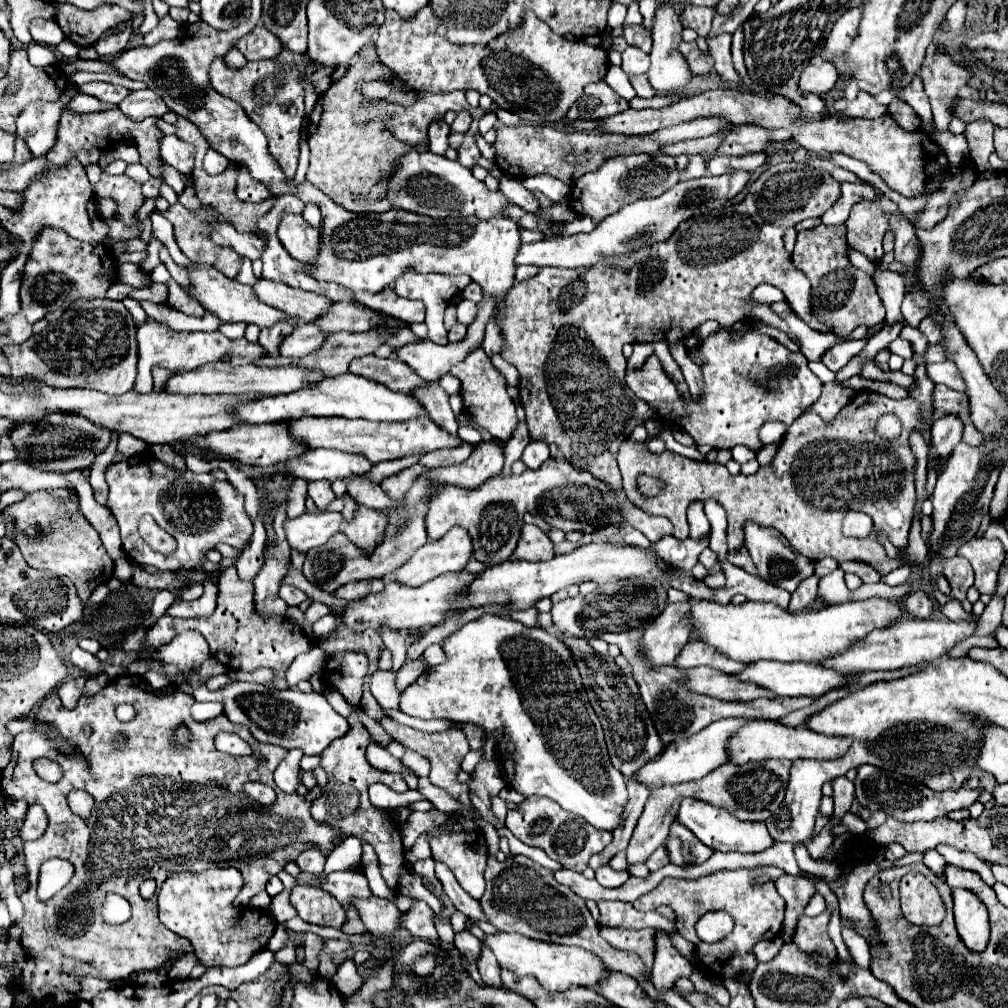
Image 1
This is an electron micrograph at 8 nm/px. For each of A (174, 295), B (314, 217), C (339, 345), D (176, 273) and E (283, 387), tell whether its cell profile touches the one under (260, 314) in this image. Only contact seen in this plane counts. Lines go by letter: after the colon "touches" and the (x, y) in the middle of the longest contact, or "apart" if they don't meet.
A: touches (197, 300)
B: apart
C: apart
D: touches (189, 278)
E: apart

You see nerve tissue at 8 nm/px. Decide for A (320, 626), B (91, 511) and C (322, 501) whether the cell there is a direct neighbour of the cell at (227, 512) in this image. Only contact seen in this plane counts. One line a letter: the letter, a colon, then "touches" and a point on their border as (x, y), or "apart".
A: apart
B: touches (118, 529)
C: apart

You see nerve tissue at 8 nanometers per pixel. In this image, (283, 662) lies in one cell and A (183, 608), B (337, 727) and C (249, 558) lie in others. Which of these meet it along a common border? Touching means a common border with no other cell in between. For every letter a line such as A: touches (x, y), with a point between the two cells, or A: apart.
A: touches (202, 616)
B: touches (277, 689)
C: touches (241, 577)

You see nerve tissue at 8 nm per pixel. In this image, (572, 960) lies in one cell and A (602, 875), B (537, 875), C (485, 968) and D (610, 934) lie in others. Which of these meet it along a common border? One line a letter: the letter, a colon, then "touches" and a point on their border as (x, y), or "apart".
A: apart
B: touches (559, 943)
C: touches (494, 954)
D: apart

